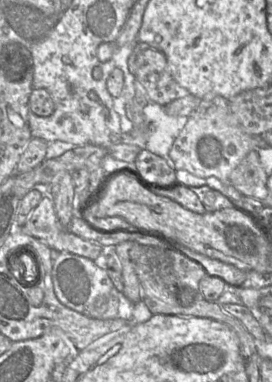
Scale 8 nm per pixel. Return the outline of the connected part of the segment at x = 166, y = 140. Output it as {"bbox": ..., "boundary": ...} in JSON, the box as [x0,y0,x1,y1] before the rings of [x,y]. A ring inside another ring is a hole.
{"bbox":[113,97,189,168],"boundary":[[[117,97],[113,99],[114,109],[121,120],[122,143],[133,144],[141,150],[146,149],[159,155],[172,168],[175,168],[174,162],[169,157],[169,152],[189,117],[169,115],[166,106],[149,102],[143,108],[143,114],[147,120],[147,132],[143,133],[134,127],[132,121],[127,118],[126,103],[125,100],[120,100]]]}

